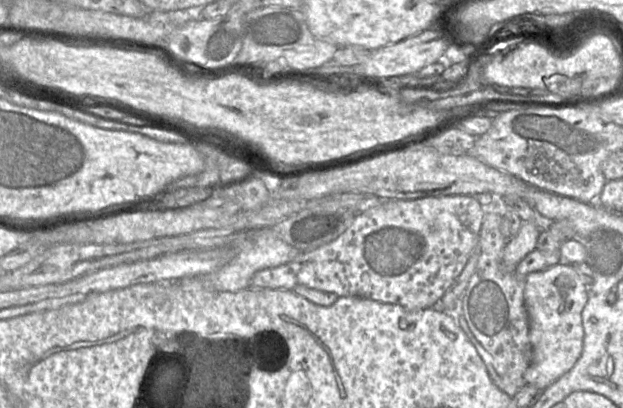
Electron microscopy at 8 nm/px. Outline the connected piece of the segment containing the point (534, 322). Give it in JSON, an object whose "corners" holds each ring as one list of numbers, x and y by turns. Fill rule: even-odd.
{"corners":[[569,263,531,272,524,278,524,283,524,302,533,348,532,361,524,373,524,380,526,384,544,390,571,370,582,354,582,310,588,301,588,287]]}

